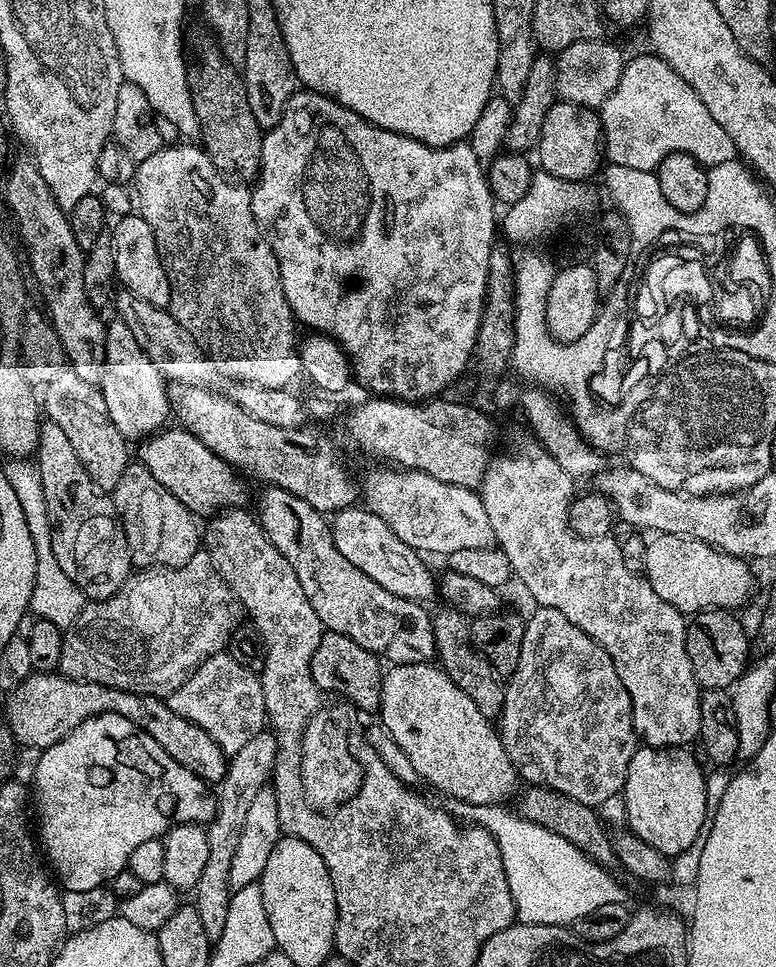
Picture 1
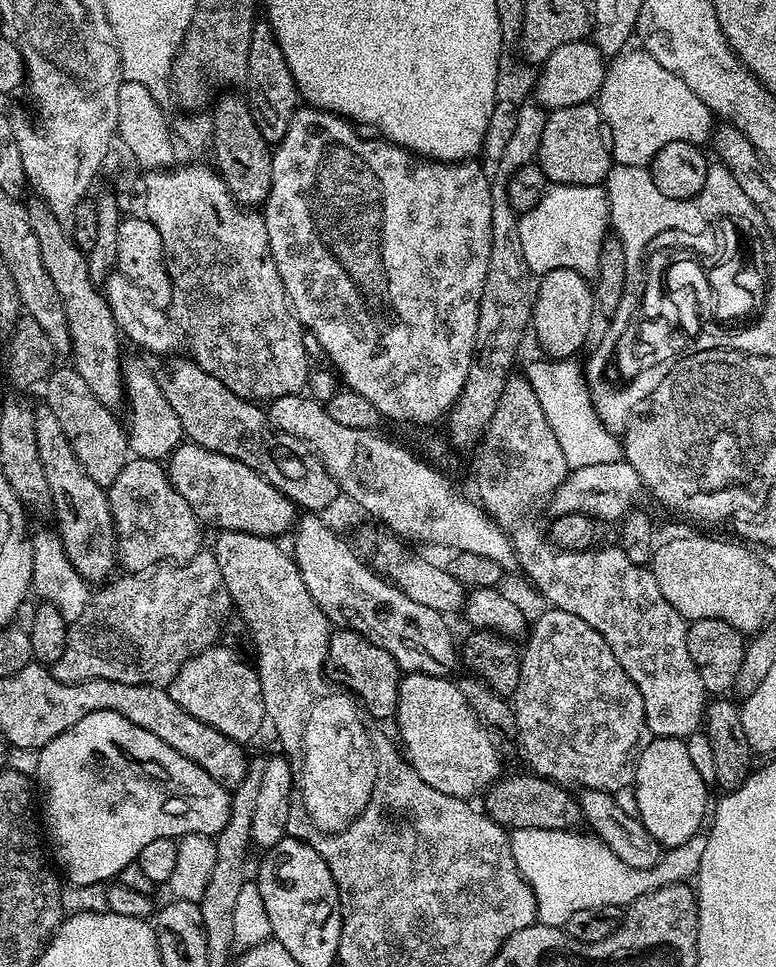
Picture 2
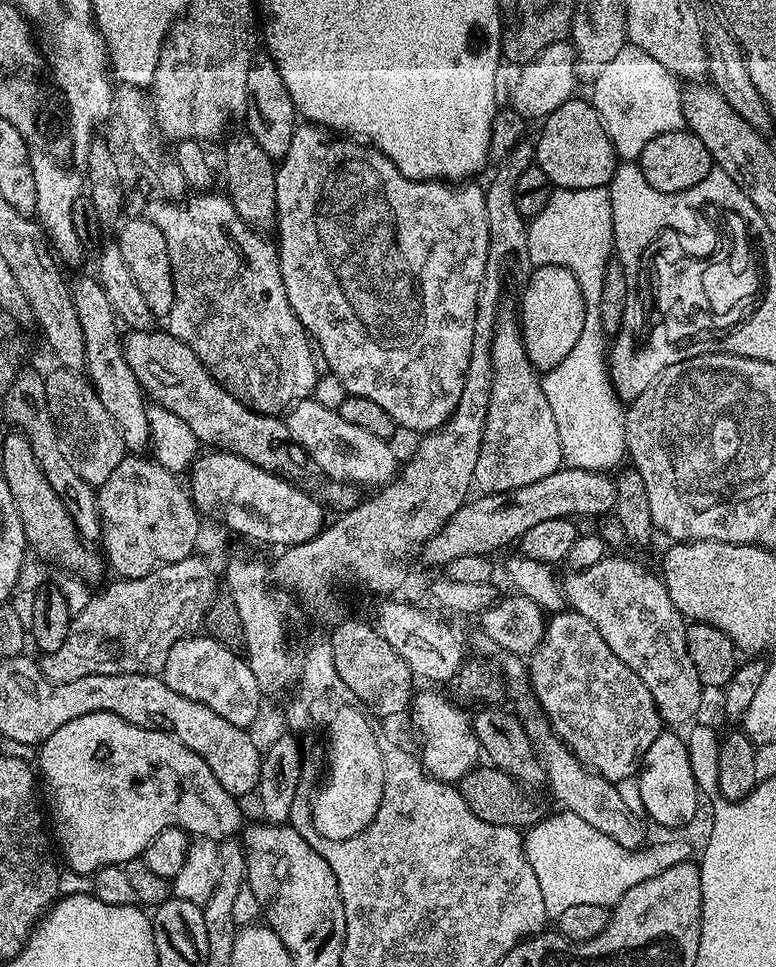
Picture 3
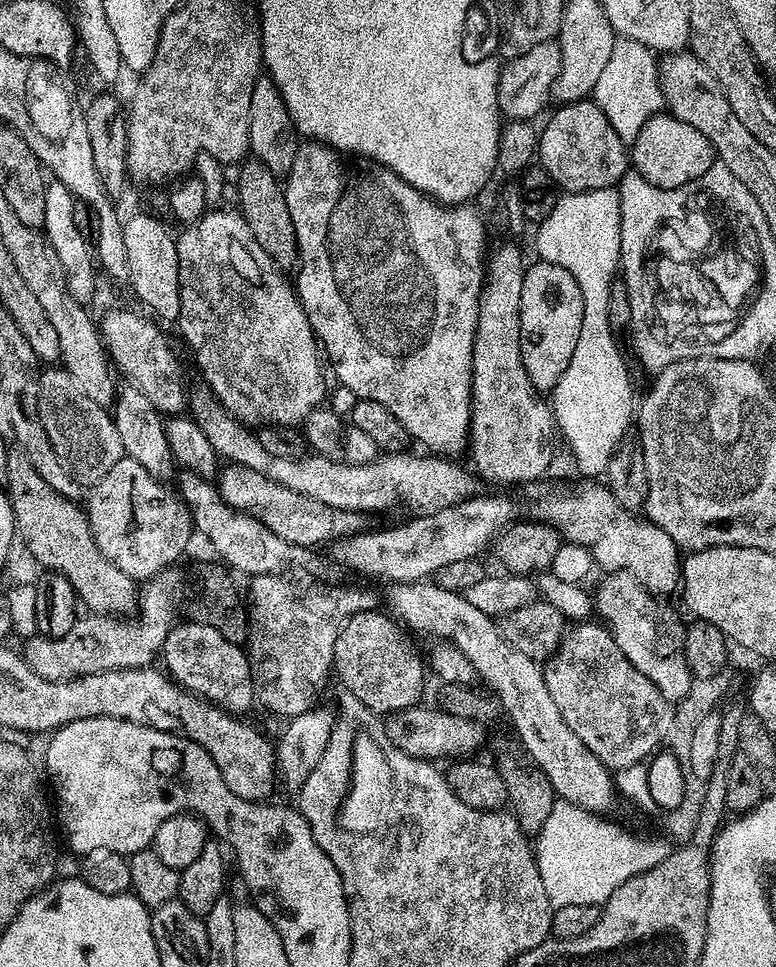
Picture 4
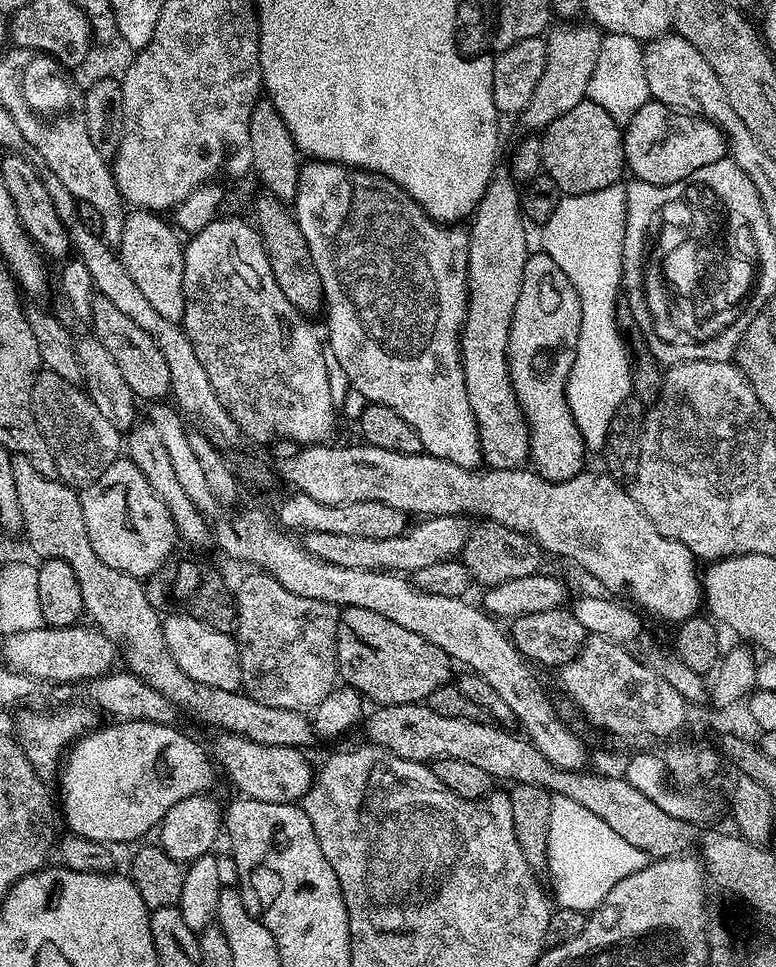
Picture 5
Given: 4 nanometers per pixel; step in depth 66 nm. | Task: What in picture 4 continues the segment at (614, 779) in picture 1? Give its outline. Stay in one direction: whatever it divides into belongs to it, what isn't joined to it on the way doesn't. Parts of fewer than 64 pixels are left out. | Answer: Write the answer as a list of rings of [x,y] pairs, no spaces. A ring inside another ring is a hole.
[[[576,622],[565,631],[559,649],[543,665],[544,681],[550,698],[554,698],[559,713],[566,718],[566,726],[582,738],[590,754],[598,757],[609,770],[617,770],[647,761],[664,744],[664,735],[674,719],[674,704],[665,698],[658,686],[654,686],[654,682],[650,682],[650,678],[646,678],[646,674],[642,674],[642,670],[634,670],[603,623],[592,623]]]

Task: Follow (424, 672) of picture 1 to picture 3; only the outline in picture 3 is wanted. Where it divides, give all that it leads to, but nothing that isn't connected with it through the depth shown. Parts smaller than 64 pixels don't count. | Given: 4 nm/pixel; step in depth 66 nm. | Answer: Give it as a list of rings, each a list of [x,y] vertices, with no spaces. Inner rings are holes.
[[[417,691],[411,698],[411,712],[412,724],[420,735],[418,759],[429,776],[443,780],[445,784],[455,785],[471,768],[481,763],[480,743],[472,729],[469,713],[459,704],[452,703],[443,691]]]

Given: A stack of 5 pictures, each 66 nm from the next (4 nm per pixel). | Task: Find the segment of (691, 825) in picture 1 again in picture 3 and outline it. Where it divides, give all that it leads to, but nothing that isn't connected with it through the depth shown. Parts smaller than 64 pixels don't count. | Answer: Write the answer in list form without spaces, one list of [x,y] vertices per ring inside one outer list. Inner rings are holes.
[[[661,731],[660,736],[650,742],[650,750],[646,750],[638,769],[643,815],[664,828],[676,828],[679,824],[686,823],[695,814],[696,798],[698,799],[685,737],[676,732],[679,731]]]

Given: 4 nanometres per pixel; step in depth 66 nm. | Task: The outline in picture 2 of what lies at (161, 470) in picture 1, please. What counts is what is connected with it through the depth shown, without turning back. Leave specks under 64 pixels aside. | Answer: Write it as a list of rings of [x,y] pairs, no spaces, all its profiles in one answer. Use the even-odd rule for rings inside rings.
[[[181,442],[166,460],[168,481],[186,498],[190,510],[194,510],[197,520],[201,525],[208,524],[215,530],[226,532],[250,532],[255,536],[280,538],[283,532],[291,533],[298,519],[298,509],[289,496],[284,496],[262,474],[250,470],[242,462],[234,458],[226,458],[226,454],[218,454],[214,450],[206,450],[202,446],[191,442]]]

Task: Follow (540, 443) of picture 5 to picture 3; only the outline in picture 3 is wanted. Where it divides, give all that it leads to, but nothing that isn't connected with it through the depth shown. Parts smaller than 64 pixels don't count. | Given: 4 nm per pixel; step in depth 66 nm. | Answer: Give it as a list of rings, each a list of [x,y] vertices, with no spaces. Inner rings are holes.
[[[542,266],[533,271],[528,285],[524,288],[524,297],[518,307],[518,319],[520,321],[520,338],[524,341],[524,349],[530,358],[530,362],[541,373],[547,373],[582,338],[582,326],[586,318],[582,290],[578,286],[578,278],[570,274],[562,266]]]

